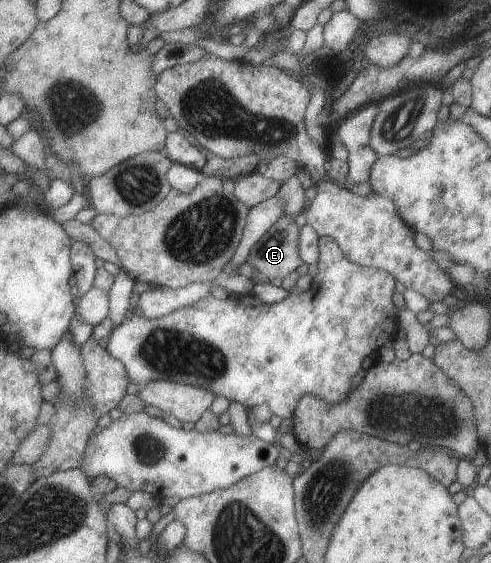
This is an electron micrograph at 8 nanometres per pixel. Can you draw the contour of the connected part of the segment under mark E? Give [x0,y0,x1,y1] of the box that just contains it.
[246,213,303,281]

